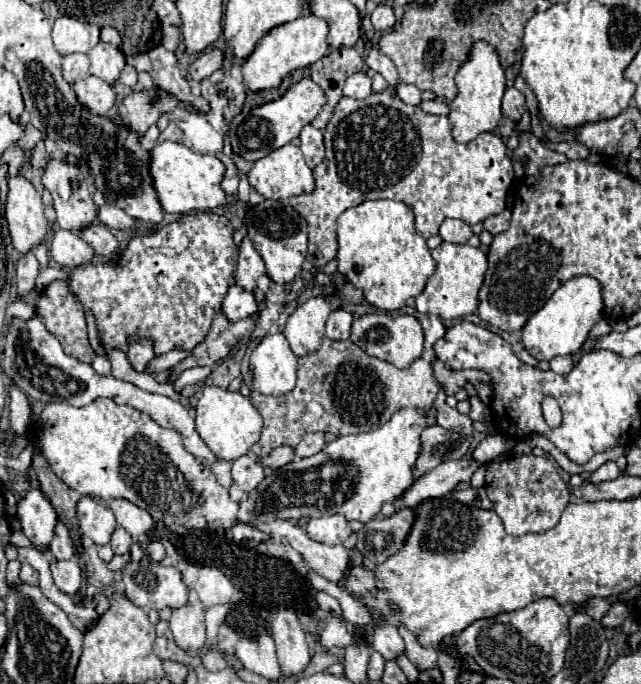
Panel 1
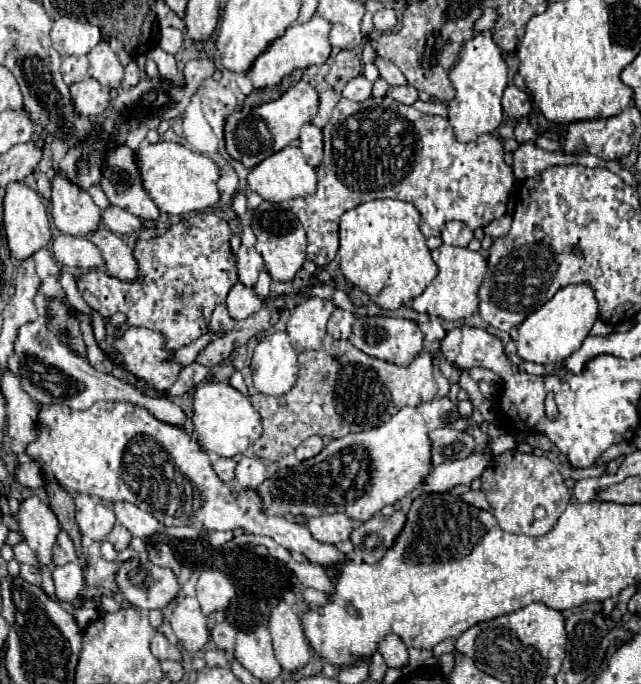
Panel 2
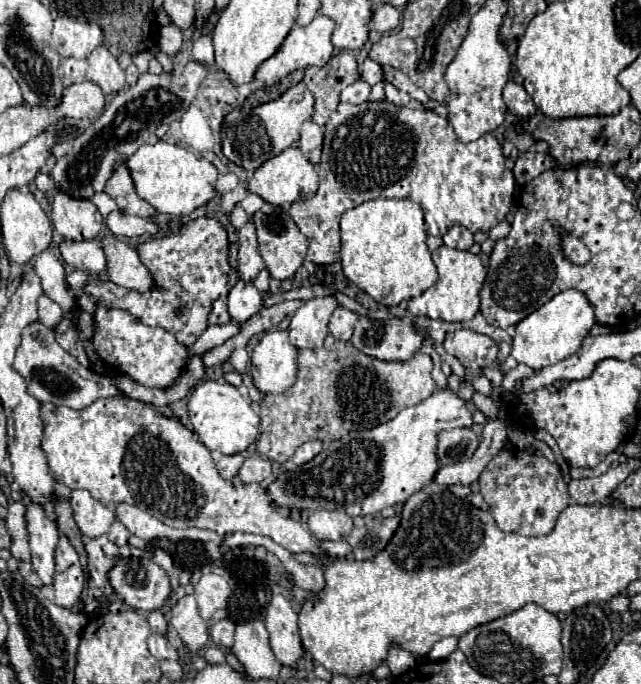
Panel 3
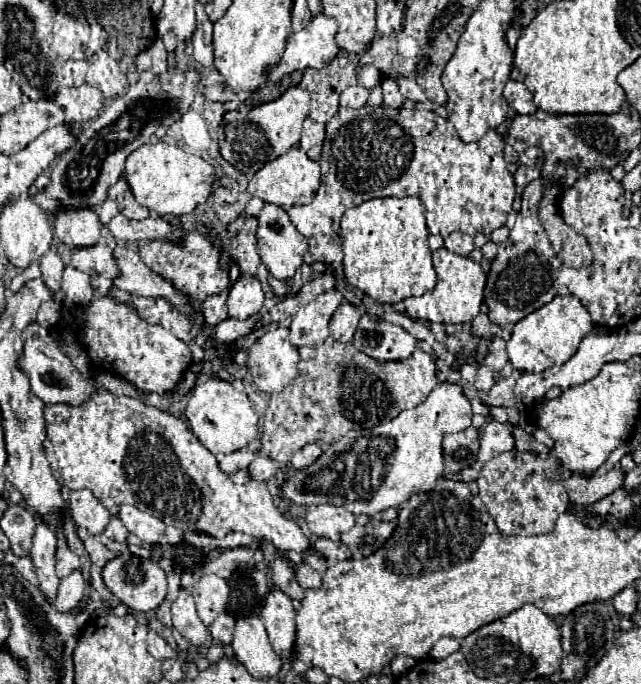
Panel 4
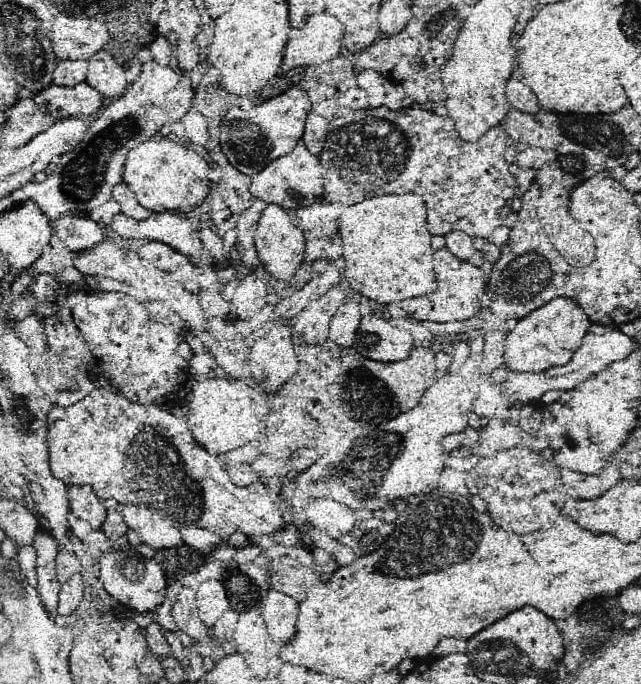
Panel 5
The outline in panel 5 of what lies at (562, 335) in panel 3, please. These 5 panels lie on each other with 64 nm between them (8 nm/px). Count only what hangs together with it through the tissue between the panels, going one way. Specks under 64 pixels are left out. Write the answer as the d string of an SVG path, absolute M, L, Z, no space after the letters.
M554 298L552 302L532 310L528 316L520 318L516 326L506 336L504 360L506 368L512 372L542 372L552 366L564 366L572 360L584 334L588 332L588 320L584 312L566 298Z

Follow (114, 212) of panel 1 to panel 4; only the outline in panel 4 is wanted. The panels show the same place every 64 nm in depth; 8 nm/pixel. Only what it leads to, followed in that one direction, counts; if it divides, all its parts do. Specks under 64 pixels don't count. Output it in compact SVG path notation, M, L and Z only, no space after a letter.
M116 214L108 220L108 230L118 240L180 240L174 232L170 232L170 224L164 218L146 218L146 220L130 220L124 214Z

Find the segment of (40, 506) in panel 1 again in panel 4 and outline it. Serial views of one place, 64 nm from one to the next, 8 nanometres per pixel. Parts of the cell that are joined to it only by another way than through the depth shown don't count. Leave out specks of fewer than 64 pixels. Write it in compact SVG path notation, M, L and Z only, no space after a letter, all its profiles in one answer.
M36 518L36 530L32 536L32 550L30 550L30 558L34 564L34 572L36 572L36 580L38 580L38 588L46 594L46 598L54 600L56 596L56 588L60 584L60 578L56 576L54 570L54 556L56 556L56 532L50 530L50 526L46 522L42 522L40 518Z

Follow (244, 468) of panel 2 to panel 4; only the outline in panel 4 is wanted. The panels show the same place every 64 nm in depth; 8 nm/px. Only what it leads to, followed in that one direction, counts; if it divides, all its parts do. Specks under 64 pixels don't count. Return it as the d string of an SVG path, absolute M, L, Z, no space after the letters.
M260 454L260 456L256 456L256 460L246 468L246 472L248 472L248 476L250 476L252 480L262 480L262 482L266 482L266 480L270 480L270 478L276 474L276 462L270 460L268 456Z

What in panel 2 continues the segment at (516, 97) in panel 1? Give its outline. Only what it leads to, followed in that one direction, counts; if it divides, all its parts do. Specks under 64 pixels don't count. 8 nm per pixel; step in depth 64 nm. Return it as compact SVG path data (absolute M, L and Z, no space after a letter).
M510 84L502 96L502 108L512 118L524 118L524 116L532 114L532 100L524 90Z

